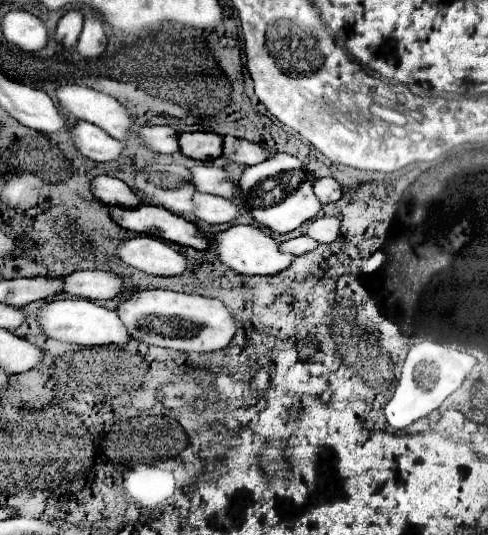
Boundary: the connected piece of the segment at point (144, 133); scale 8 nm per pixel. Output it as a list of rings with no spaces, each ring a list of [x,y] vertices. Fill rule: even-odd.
[[[143,126],[139,130],[143,144],[159,154],[179,152],[179,134],[171,126]]]

